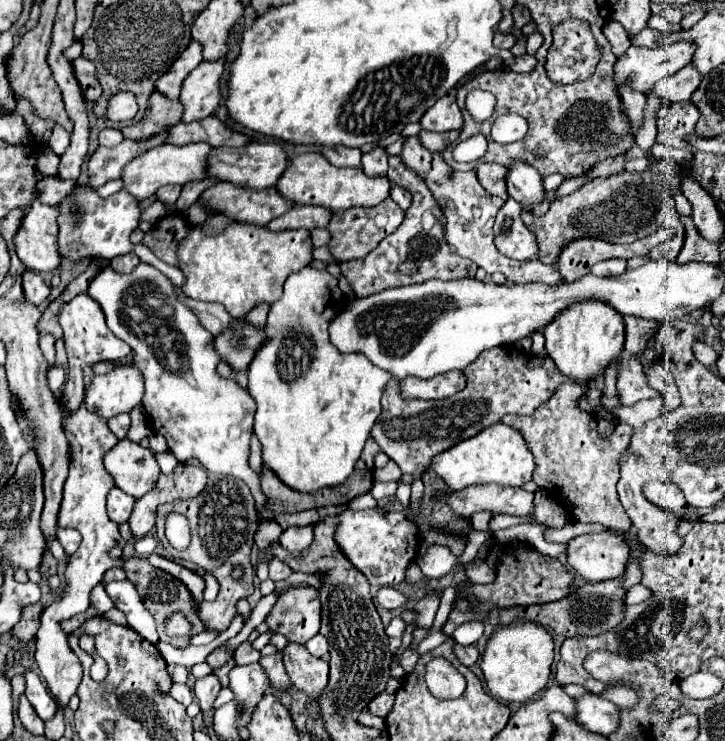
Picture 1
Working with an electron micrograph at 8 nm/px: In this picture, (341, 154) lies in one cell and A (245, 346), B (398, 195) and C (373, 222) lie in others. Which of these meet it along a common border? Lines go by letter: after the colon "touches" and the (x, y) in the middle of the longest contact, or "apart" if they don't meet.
A: apart
B: apart
C: apart

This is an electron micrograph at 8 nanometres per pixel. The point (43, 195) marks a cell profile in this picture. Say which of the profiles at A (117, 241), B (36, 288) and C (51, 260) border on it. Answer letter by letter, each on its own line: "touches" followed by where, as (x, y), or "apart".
A: touches (68, 195)
B: apart
C: touches (45, 203)

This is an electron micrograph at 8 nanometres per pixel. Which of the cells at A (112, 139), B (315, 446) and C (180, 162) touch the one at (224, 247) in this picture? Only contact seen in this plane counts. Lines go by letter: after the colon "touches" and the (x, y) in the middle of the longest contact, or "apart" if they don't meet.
A: apart
B: touches (285, 281)
C: apart

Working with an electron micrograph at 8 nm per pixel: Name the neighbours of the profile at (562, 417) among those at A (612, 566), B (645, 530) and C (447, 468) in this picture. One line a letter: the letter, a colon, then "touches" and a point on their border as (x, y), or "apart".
A: touches (614, 530)
B: touches (617, 491)
C: touches (525, 443)

